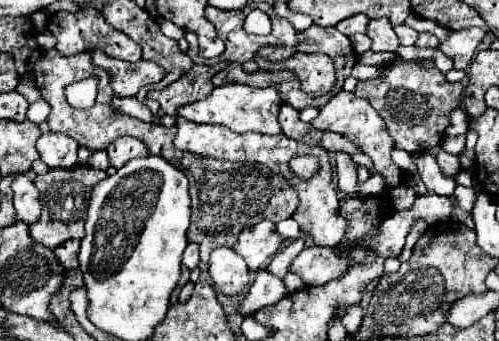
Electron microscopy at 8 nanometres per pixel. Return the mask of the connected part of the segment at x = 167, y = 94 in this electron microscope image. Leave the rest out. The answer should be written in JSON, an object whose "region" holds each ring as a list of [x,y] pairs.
{"region":[[[218,63],[218,65],[194,65],[188,73],[184,73],[178,81],[174,81],[174,85],[164,87],[160,91],[148,91],[148,99],[154,99],[160,103],[162,111],[166,115],[174,115],[176,117],[176,109],[180,105],[204,99],[210,95],[210,91],[214,89],[210,79],[224,69],[228,63]]]}

